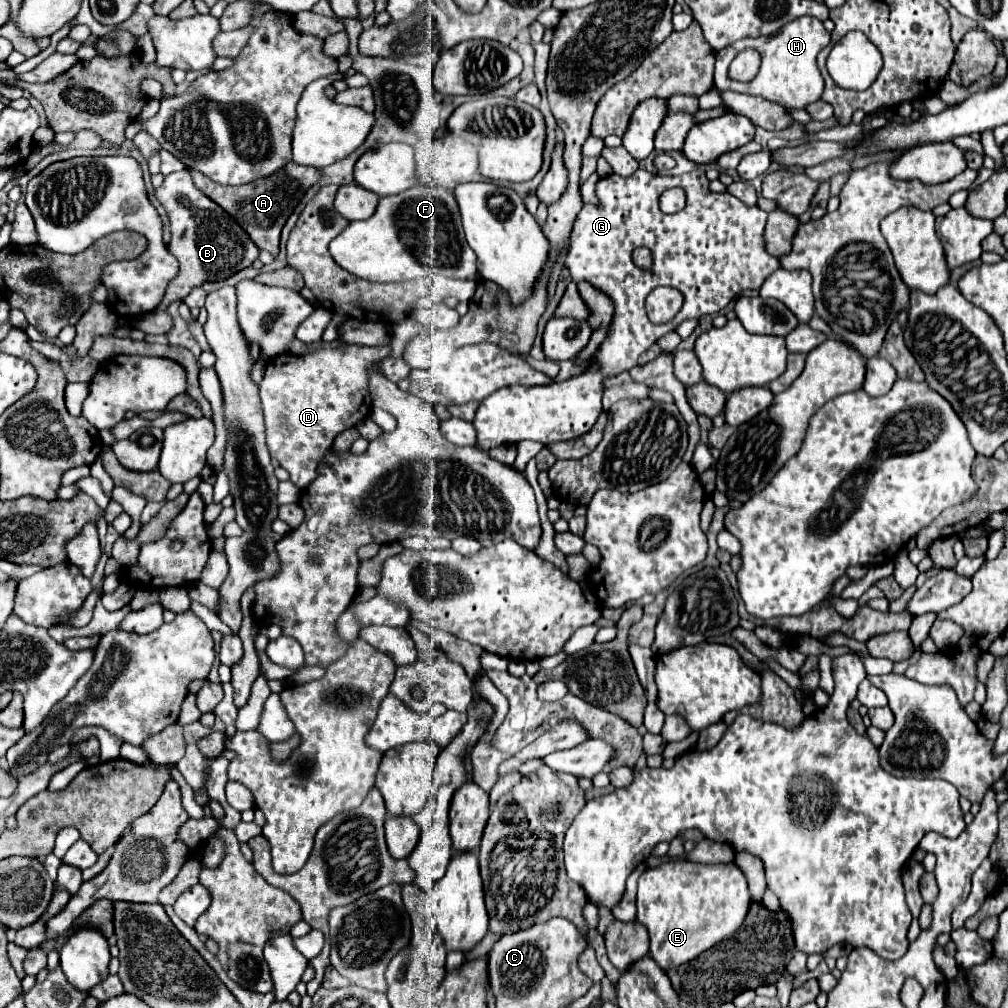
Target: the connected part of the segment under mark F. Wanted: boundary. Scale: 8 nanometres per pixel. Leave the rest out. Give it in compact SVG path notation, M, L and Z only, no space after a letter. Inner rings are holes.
M421 184L381 198L375 214L367 220L351 222L329 244L329 250L341 268L369 282L401 282L427 276L429 272L467 280L477 272L475 252L465 240L455 196L443 188ZM437 254L439 258L433 258Z

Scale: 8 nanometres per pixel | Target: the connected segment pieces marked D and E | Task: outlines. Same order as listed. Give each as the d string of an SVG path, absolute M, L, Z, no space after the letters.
M345 344L341 348L319 348L305 356L293 354L279 354L271 358L265 366L263 380L259 384L259 394L265 412L265 428L267 428L267 448L273 458L279 460L281 468L289 472L289 480L297 488L307 488L311 480L317 478L317 464L325 456L327 448L331 448L337 434L347 428L353 428L361 418L361 408L367 408L367 416L371 410L369 398L369 380L367 380L367 366L375 360L383 360L389 356L389 346L355 346Z
M687 860L665 862L657 868L649 868L639 876L637 890L637 920L647 928L651 938L651 958L659 968L667 970L671 966L685 964L697 958L701 952L715 946L719 940L729 938L745 920L751 906L749 888L739 866L731 864L693 864Z

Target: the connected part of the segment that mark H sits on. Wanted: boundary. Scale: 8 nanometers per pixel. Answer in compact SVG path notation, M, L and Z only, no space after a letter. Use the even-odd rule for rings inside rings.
M803 16L795 22L789 22L773 36L759 36L759 38L747 38L737 40L735 44L723 48L717 52L717 64L715 64L715 86L719 90L731 90L741 92L749 96L761 96L769 102L781 104L785 108L805 108L813 102L817 102L823 94L823 76L817 66L817 54L829 44L829 32L823 28L821 20L815 20L811 16ZM745 48L755 48L761 54L761 68L753 82L735 82L727 76L727 68L731 60Z

